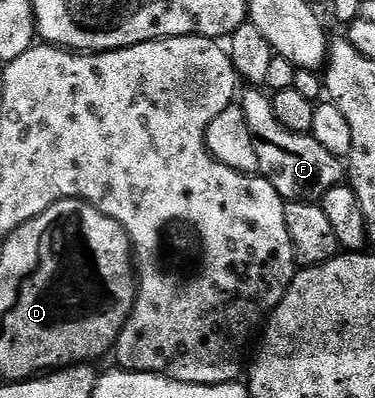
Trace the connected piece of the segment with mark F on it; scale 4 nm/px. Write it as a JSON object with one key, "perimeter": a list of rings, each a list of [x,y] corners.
{"perimeter":[[[249,90],[243,96],[240,97],[239,106],[247,118],[247,130],[251,130],[251,138],[255,142],[260,175],[269,181],[269,187],[274,188],[282,200],[291,204],[312,204],[346,179],[347,168],[342,157],[331,154],[331,150],[323,150],[311,134],[291,132],[282,126],[273,117],[273,103],[264,91]]]}

